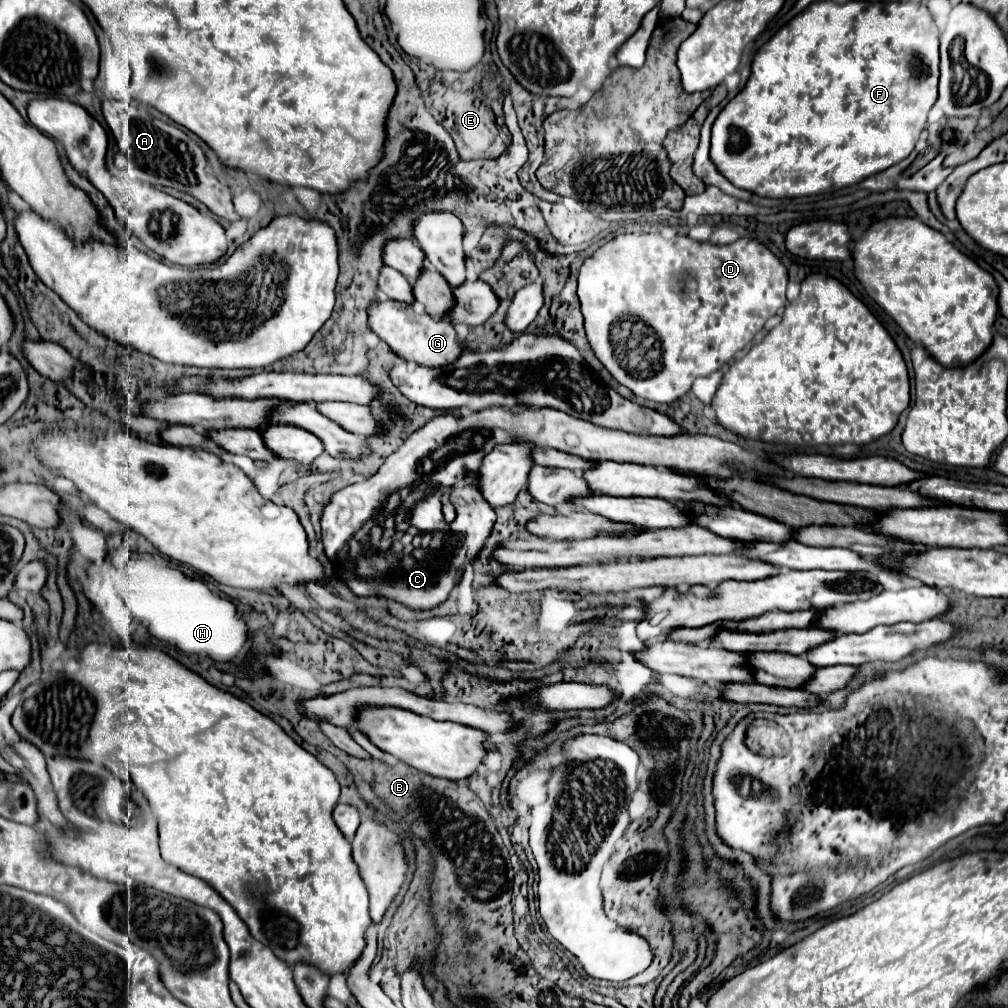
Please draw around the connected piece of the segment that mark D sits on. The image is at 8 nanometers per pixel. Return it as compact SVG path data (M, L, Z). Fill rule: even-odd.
M650 232L650 234L618 234L616 238L612 238L610 242L606 242L602 248L598 248L590 258L584 260L582 268L580 268L580 276L578 276L578 298L580 298L580 308L582 308L582 316L584 316L584 328L586 328L586 338L588 344L594 352L594 356L604 364L604 368L626 388L630 388L636 396L646 398L646 400L654 400L654 402L664 402L670 404L678 398L682 398L692 382L698 376L710 376L712 372L720 370L738 350L742 350L746 344L750 344L750 340L762 330L764 322L770 320L778 308L782 308L786 304L786 284L788 284L788 270L784 268L784 264L758 240L754 238L738 238L732 244L710 244L710 242L696 242L688 236L674 236L674 238L662 238L658 232ZM688 268L694 272L694 280L690 284L688 294L676 294L670 290L668 286L668 270L682 270Z

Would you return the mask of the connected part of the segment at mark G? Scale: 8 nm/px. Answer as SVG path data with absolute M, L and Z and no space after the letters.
M392 300L386 302L374 302L368 308L368 324L370 328L382 338L394 354L398 354L404 360L416 362L426 368L444 368L452 362L456 362L462 352L466 352L464 344L458 338L458 332L454 330L452 324L446 320L436 320L424 312L422 306L418 304L398 304Z

